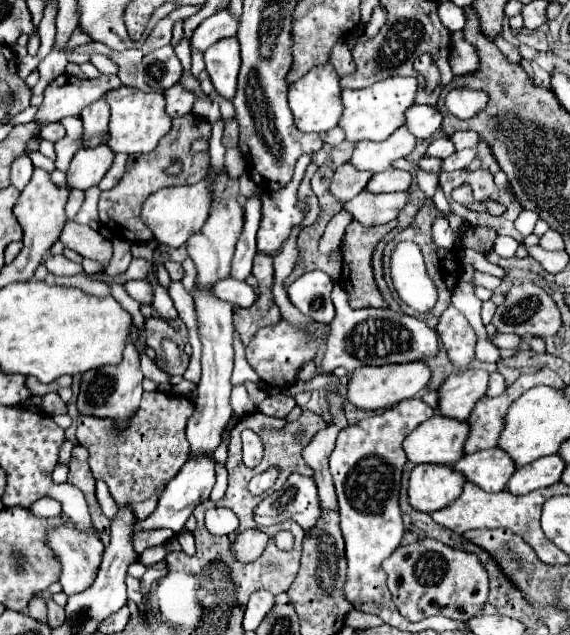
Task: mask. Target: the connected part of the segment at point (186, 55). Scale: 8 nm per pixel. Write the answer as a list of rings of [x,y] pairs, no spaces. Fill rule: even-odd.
[[[183,37],[178,45],[174,47],[174,51],[182,64],[183,71],[189,71],[191,68],[191,51],[188,39]]]

